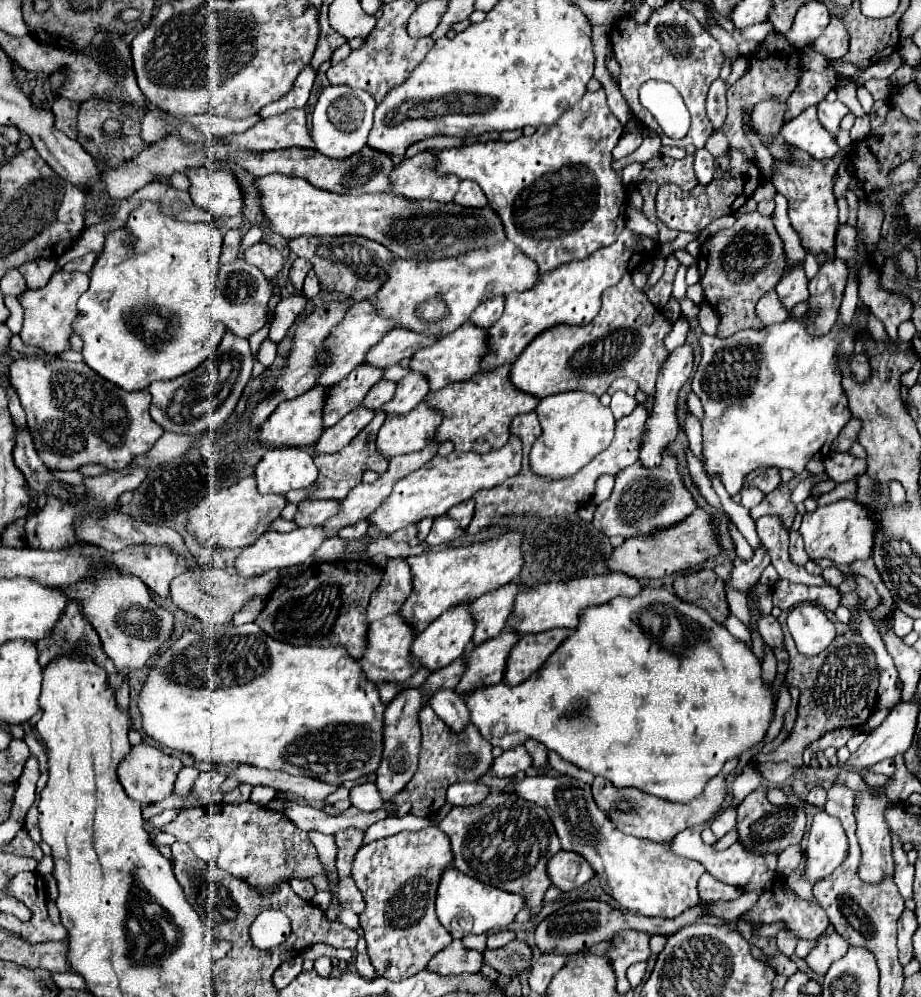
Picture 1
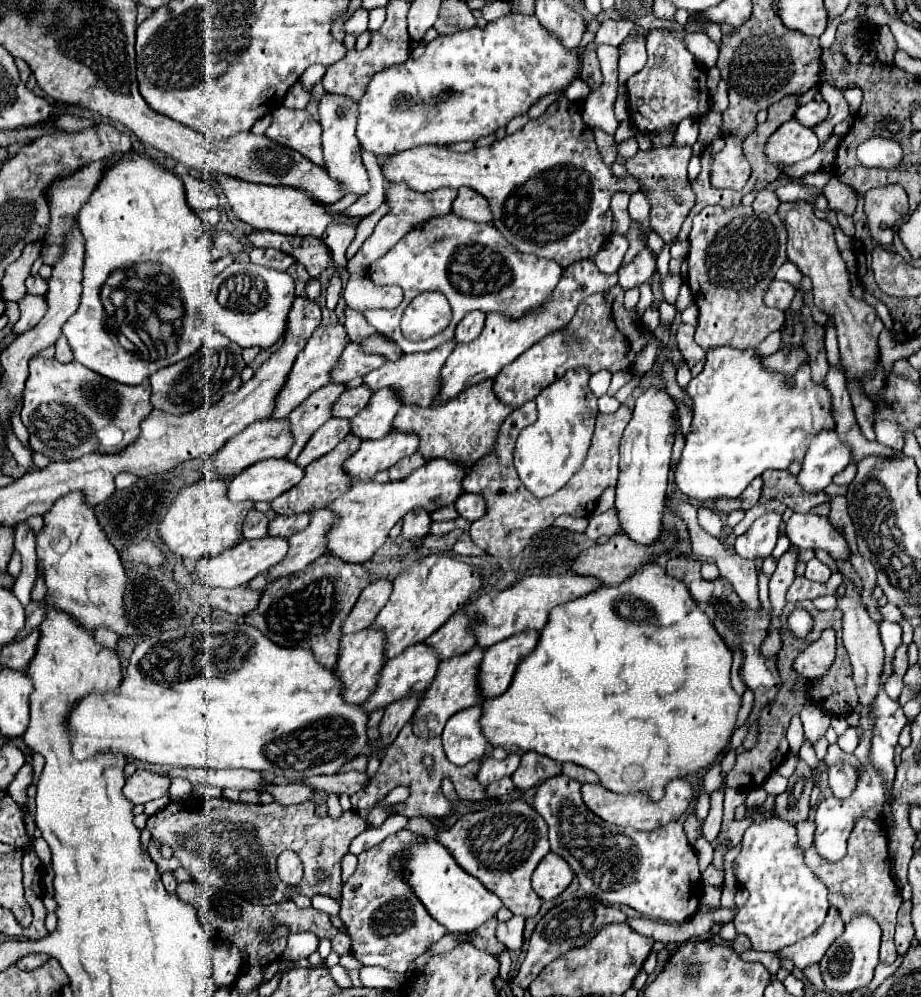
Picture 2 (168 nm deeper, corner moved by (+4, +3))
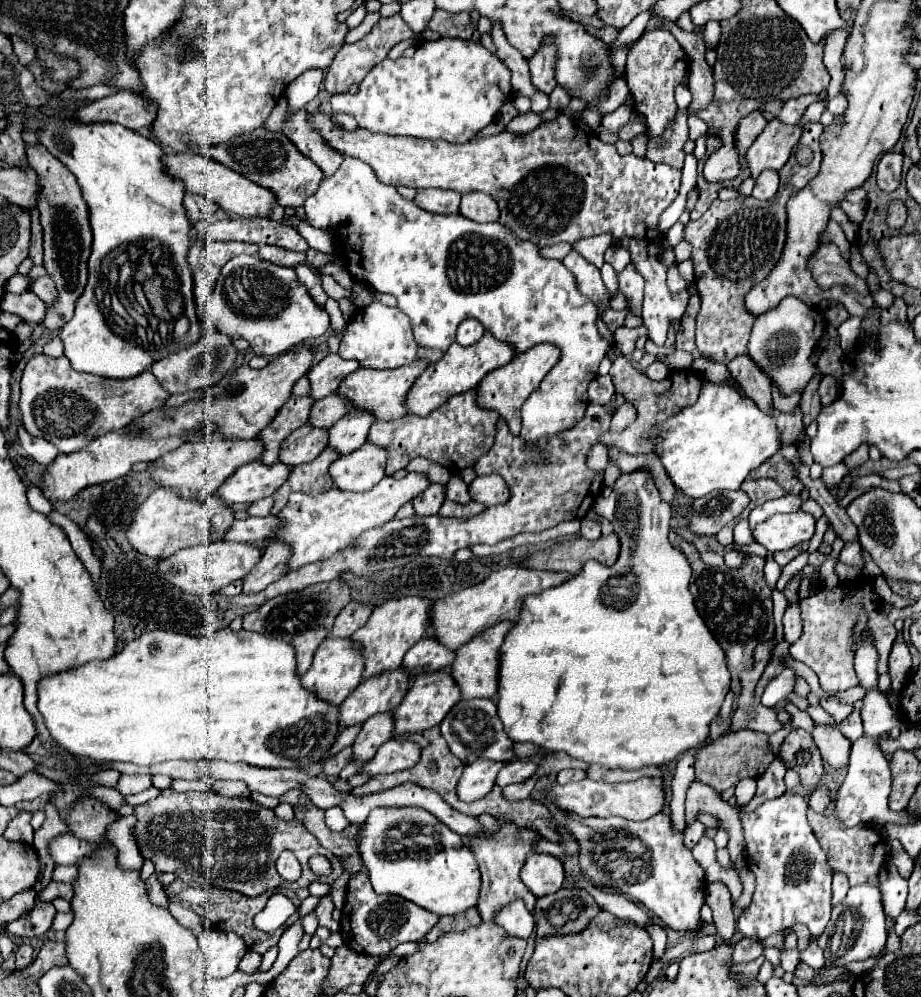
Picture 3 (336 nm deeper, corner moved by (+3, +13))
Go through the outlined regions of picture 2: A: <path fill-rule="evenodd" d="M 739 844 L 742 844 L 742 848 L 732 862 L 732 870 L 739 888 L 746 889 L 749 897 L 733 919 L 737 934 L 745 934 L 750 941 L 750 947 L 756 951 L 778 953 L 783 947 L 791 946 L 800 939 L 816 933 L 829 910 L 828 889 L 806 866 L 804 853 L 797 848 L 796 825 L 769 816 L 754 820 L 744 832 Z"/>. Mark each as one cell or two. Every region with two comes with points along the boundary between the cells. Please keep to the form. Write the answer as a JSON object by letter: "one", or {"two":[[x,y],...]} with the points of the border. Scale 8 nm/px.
{"A":"one"}

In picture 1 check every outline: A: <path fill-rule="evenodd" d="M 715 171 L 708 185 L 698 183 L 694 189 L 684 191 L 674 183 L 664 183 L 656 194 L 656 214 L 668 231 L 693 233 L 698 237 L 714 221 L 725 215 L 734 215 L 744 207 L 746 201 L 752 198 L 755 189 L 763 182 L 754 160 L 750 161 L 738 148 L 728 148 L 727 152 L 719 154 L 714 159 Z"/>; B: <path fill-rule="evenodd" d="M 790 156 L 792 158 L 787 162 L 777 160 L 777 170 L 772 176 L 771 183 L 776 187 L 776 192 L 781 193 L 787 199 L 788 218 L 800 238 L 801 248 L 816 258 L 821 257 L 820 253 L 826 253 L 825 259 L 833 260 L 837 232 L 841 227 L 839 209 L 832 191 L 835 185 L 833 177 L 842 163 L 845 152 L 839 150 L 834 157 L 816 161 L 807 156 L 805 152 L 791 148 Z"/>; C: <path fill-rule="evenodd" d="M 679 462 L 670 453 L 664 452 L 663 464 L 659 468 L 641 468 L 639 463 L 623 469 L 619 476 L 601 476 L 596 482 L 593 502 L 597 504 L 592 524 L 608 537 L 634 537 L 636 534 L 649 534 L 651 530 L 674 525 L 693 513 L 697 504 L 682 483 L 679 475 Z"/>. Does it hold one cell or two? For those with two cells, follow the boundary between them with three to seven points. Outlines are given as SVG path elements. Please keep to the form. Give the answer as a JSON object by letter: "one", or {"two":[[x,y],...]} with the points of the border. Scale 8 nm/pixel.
{"A":"one","B":"one","C":{"two":[[615,478],[608,498],[597,504]]}}

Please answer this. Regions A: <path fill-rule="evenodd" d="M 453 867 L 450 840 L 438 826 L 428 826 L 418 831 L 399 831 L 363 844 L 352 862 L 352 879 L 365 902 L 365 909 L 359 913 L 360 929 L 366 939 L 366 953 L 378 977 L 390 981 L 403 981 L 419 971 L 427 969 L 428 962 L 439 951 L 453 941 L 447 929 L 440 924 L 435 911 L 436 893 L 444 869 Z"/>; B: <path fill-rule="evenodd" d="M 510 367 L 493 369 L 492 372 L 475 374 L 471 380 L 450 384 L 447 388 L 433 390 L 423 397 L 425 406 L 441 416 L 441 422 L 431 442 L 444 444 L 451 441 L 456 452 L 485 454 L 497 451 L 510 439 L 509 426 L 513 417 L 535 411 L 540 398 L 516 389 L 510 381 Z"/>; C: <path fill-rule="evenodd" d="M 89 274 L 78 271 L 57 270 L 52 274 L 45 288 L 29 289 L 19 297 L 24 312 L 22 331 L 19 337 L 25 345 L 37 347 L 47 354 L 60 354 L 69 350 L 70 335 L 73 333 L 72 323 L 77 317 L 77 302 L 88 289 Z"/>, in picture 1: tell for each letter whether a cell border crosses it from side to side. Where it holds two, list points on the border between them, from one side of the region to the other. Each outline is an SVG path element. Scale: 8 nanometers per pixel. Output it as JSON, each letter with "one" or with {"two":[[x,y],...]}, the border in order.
{"A":"one","B":"one","C":"one"}

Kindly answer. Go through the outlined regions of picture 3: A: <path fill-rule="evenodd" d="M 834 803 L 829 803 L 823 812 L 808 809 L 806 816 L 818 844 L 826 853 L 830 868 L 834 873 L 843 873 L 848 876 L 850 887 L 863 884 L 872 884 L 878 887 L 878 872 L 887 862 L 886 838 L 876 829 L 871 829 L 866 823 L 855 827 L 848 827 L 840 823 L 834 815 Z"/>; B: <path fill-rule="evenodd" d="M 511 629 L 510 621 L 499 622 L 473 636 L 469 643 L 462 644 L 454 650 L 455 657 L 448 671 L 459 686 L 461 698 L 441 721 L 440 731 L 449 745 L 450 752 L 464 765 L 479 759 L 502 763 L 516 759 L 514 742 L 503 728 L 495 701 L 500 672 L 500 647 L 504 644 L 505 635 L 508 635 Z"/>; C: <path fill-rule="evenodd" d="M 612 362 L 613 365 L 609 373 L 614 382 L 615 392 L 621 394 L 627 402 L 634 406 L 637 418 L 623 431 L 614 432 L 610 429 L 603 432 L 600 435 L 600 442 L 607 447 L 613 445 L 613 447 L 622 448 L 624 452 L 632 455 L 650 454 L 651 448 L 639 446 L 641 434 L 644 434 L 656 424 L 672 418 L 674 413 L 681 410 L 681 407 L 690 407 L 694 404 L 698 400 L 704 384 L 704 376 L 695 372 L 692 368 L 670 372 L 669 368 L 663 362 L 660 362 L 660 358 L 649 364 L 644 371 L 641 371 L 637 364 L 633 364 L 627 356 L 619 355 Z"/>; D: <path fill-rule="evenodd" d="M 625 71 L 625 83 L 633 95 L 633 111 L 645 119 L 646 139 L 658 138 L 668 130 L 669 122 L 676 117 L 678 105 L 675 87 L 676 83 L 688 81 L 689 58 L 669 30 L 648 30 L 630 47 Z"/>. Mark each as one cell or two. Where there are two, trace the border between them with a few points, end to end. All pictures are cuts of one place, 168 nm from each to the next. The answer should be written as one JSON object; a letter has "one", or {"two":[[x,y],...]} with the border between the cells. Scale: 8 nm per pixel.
{"A":"one","B":{"two":[[494,699],[469,698],[460,700]]},"C":{"two":[[644,371],[651,379],[664,378],[670,373]]},"D":"one"}

